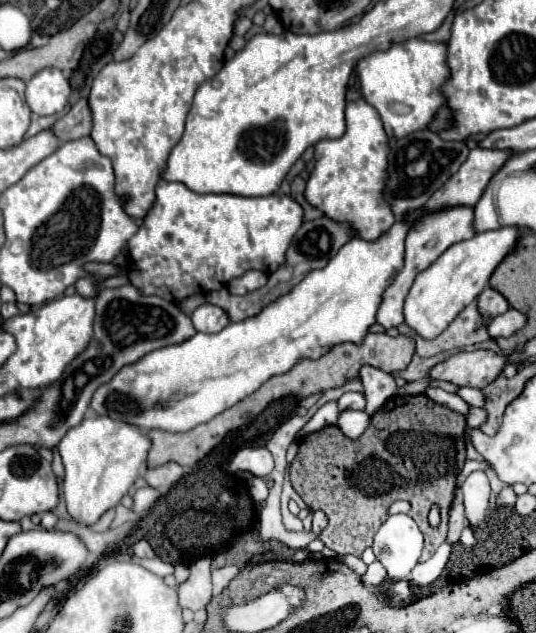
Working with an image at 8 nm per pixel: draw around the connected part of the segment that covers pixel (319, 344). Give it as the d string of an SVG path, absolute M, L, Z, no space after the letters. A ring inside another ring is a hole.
M483 147L473 149L467 161L463 163L463 167L459 167L459 171L439 191L431 195L425 207L421 207L417 213L409 213L407 221L397 221L381 239L373 243L367 243L363 239L351 239L351 243L345 243L323 269L311 271L287 295L281 295L279 299L275 299L275 303L263 307L259 315L247 317L239 323L229 323L219 333L195 333L191 339L185 339L183 343L161 347L145 355L139 363L123 367L109 383L101 385L95 391L91 409L97 415L109 415L111 419L127 421L141 429L163 429L163 431L183 433L193 429L195 425L207 423L215 415L223 413L225 409L233 407L241 399L249 397L269 377L287 373L295 363L299 363L299 359L319 359L319 355L325 355L327 351L331 351L331 347L341 343L355 343L355 345L363 343L363 339L369 333L369 327L377 323L375 315L379 303L383 303L383 291L395 281L397 271L403 269L405 237L415 217L451 205L473 207L483 195L487 183L491 181L491 175L495 175L495 171L499 171L499 167L503 167L503 163L511 159L511 155L515 155L515 151L495 151Z

